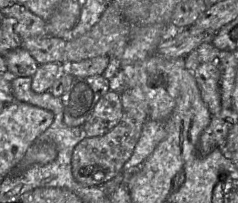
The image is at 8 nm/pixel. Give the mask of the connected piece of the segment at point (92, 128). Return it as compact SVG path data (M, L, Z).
M110 89L98 100L89 119L83 124L85 136L106 134L120 122L122 114L120 92Z

